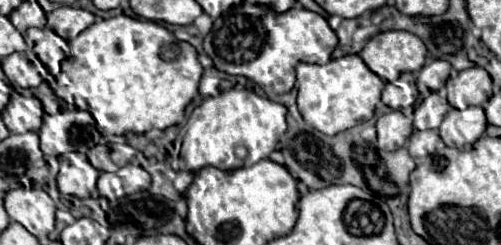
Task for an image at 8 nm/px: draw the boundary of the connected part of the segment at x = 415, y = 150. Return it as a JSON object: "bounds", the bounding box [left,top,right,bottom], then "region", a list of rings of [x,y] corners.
{"bounds":[409,130,439,158],"region":[[[413,130],[411,138],[409,138],[409,152],[413,158],[421,158],[427,154],[435,152],[435,146],[439,142],[439,134],[437,130]]]}

